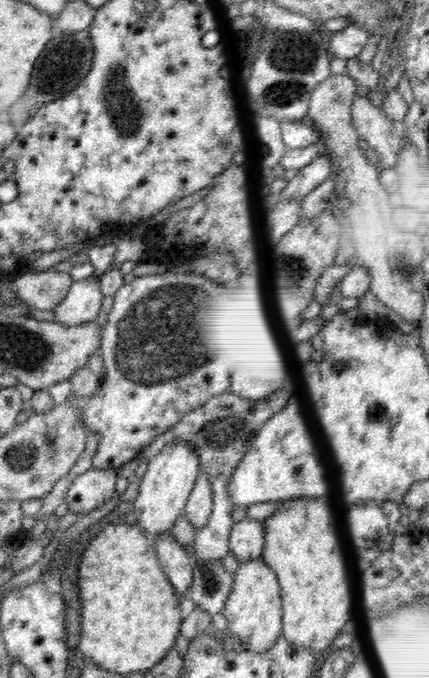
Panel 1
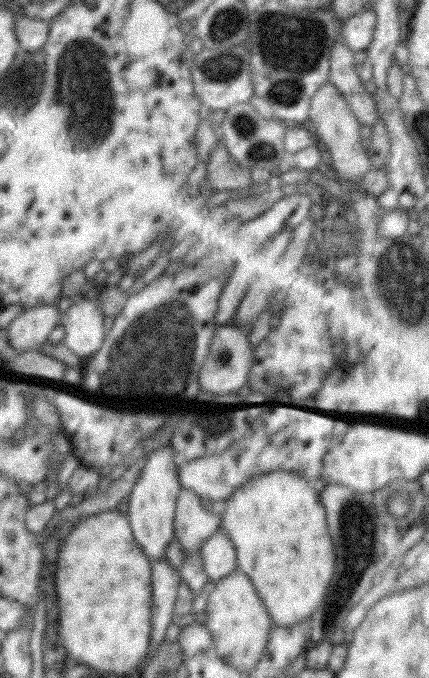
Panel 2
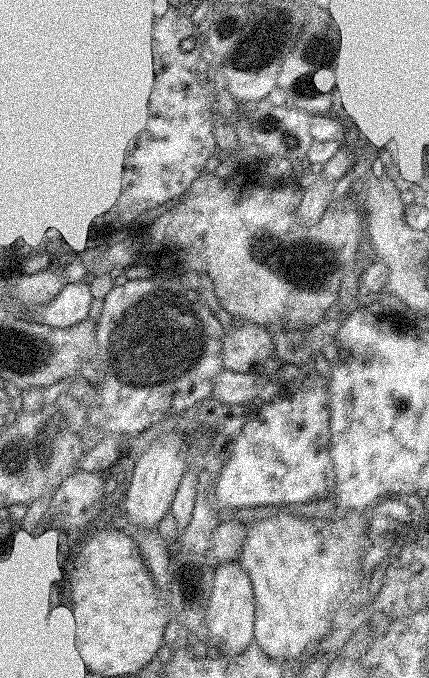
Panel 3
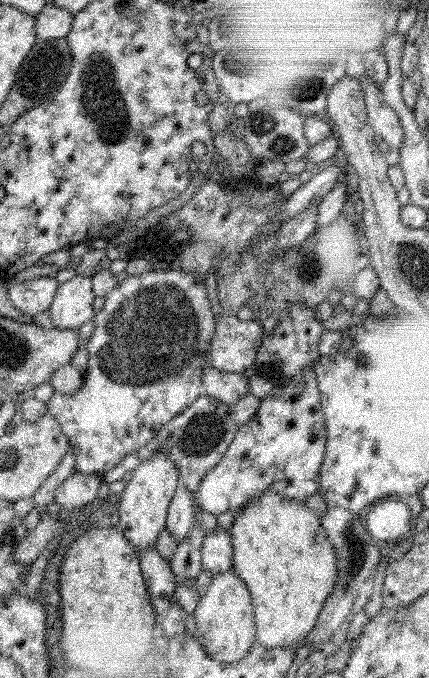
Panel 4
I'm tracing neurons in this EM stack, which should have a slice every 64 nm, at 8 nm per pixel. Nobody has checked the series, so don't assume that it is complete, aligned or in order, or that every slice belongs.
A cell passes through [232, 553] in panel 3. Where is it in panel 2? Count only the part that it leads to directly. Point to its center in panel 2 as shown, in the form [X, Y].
[220, 557]

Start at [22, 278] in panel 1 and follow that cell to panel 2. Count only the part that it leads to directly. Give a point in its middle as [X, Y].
[30, 331]

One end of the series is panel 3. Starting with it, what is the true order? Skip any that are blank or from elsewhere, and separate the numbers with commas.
3, 1, 4, 2

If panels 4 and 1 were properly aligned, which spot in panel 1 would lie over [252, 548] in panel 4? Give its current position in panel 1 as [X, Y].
[279, 542]

